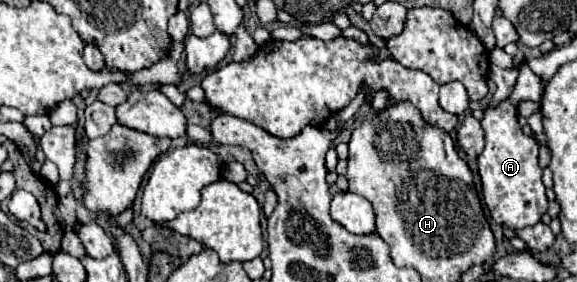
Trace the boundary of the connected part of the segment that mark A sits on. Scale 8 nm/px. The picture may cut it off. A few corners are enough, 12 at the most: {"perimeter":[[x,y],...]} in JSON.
{"perimeter":[[524,62],[508,101],[486,109],[478,157],[496,223],[534,225],[548,211],[538,145],[522,133],[520,101],[538,103]]}

